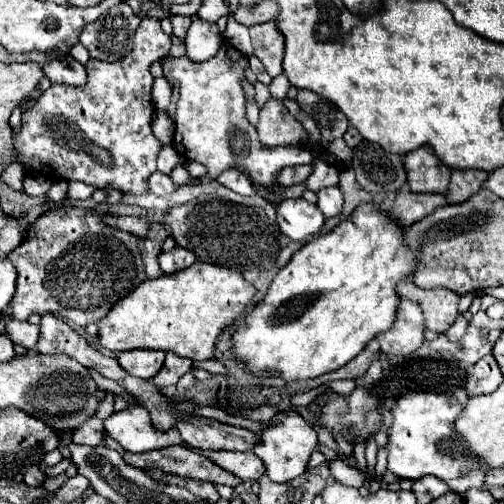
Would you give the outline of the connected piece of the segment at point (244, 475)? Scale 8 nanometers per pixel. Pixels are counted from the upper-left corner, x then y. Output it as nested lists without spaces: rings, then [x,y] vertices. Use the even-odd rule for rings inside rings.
[[[209,450],[201,452],[203,456],[211,458],[217,466],[225,468],[227,472],[235,474],[241,480],[259,480],[265,474],[265,466],[259,456],[255,456],[251,450],[245,452],[229,452],[229,450]]]

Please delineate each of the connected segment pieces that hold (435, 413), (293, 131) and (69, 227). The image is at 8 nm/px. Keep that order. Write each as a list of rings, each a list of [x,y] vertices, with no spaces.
[[[409,392],[397,400],[393,406],[393,424],[389,428],[389,470],[397,478],[419,480],[421,476],[433,474],[443,480],[449,490],[465,496],[469,488],[485,488],[485,464],[469,452],[465,440],[457,436],[453,428],[457,416],[461,414],[461,404],[451,394],[437,392]]]
[[[275,98],[261,108],[257,132],[265,146],[297,146],[309,136],[305,134],[305,128],[285,110],[283,102]]]
[[[71,206],[49,210],[33,224],[29,224],[25,240],[7,256],[19,274],[17,292],[11,301],[10,312],[20,321],[26,321],[31,314],[53,312],[55,316],[73,322],[77,326],[99,322],[109,314],[109,310],[121,298],[125,298],[133,288],[137,288],[137,284],[149,278],[159,278],[163,274],[157,256],[161,252],[161,244],[165,238],[167,238],[167,230],[161,224],[155,224],[149,230],[149,236],[143,240],[127,232],[105,226],[99,220],[99,214],[93,212],[83,212]]]

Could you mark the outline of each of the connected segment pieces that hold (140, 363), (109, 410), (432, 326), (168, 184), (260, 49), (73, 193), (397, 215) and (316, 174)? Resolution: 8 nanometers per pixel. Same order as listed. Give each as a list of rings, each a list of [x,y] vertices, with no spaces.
[[[133,350],[133,352],[119,352],[117,356],[123,370],[127,370],[131,376],[151,380],[163,366],[165,352],[157,350]]]
[[[105,392],[105,398],[101,400],[101,404],[97,408],[97,416],[101,420],[105,420],[105,418],[109,418],[113,414],[113,400],[115,400],[115,394],[113,392]]]
[[[401,280],[397,284],[397,292],[403,298],[409,298],[417,302],[425,314],[425,326],[433,332],[445,332],[455,318],[459,316],[459,298],[455,292],[449,292],[445,288],[437,290],[423,290],[417,288],[411,280]]]
[[[153,172],[149,178],[149,190],[157,196],[169,196],[175,192],[175,184],[167,174],[161,172]]]
[[[275,22],[255,24],[251,26],[251,42],[253,42],[253,54],[263,62],[267,74],[271,78],[279,76],[283,72],[283,36],[275,28]]]
[[[67,182],[69,184],[69,192],[67,192],[67,200],[87,200],[91,198],[91,194],[95,192],[93,186],[87,186],[83,182]]]
[[[407,192],[407,194],[397,194],[395,206],[391,208],[391,214],[399,224],[411,226],[417,220],[433,214],[441,206],[447,206],[447,196],[445,194]]]
[[[315,160],[313,162],[313,172],[307,178],[307,188],[309,190],[317,192],[317,190],[327,188],[327,186],[337,186],[337,182],[339,182],[337,170],[331,164],[327,164],[323,160]]]

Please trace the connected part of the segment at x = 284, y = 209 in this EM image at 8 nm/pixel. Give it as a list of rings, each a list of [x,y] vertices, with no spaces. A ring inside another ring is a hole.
[[[287,198],[277,206],[277,224],[291,240],[309,240],[321,230],[325,216],[303,198]]]

